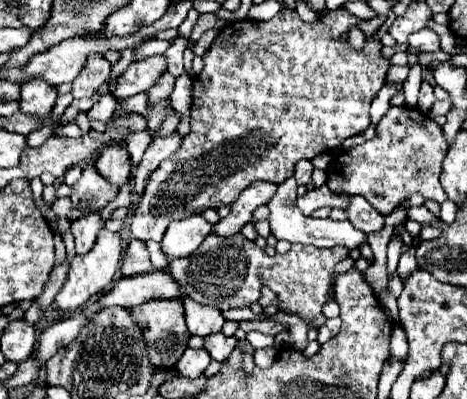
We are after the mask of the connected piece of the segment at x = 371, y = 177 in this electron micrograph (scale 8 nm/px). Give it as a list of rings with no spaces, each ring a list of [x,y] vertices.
[[[391,105],[387,115],[377,123],[373,139],[337,155],[335,165],[327,173],[327,187],[331,191],[345,189],[351,195],[363,195],[381,215],[393,213],[413,193],[443,203],[447,193],[441,187],[439,175],[447,149],[449,143],[431,117],[419,109]]]

